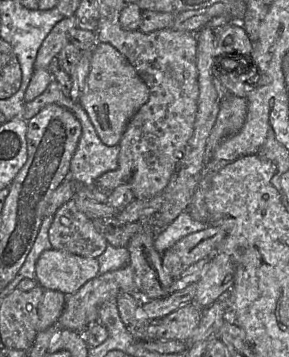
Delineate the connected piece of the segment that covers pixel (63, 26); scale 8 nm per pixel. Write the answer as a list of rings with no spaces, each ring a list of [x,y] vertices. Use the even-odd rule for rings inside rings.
[[[75,16],[64,17],[49,32],[40,46],[34,69],[46,69],[51,61],[58,56],[61,49],[70,42],[74,29],[76,29]]]

